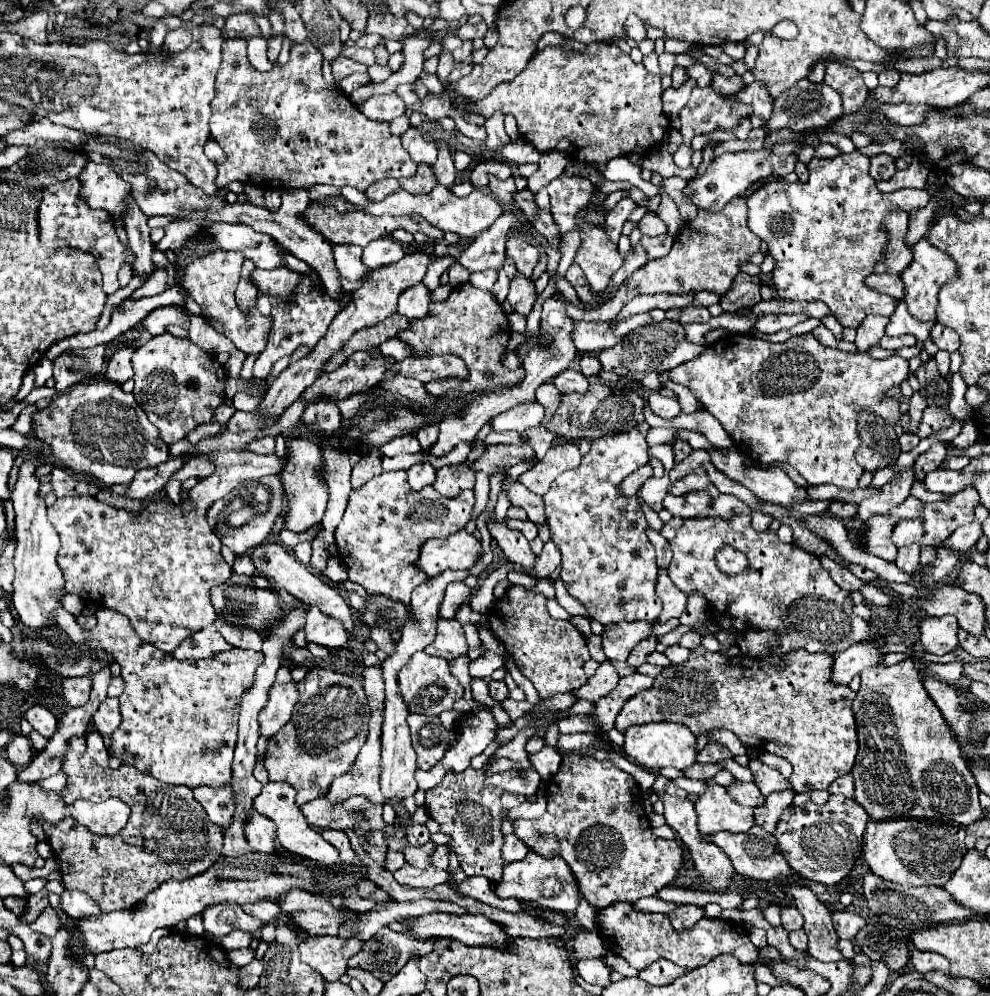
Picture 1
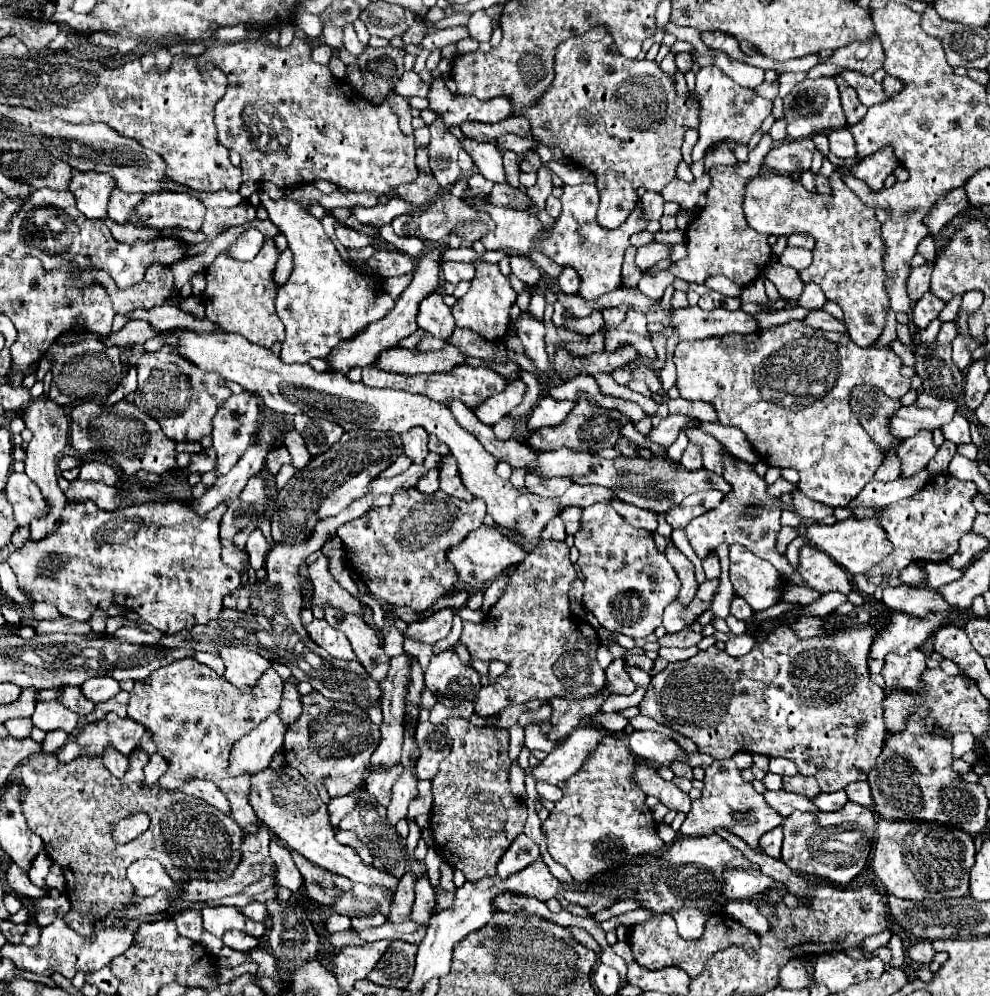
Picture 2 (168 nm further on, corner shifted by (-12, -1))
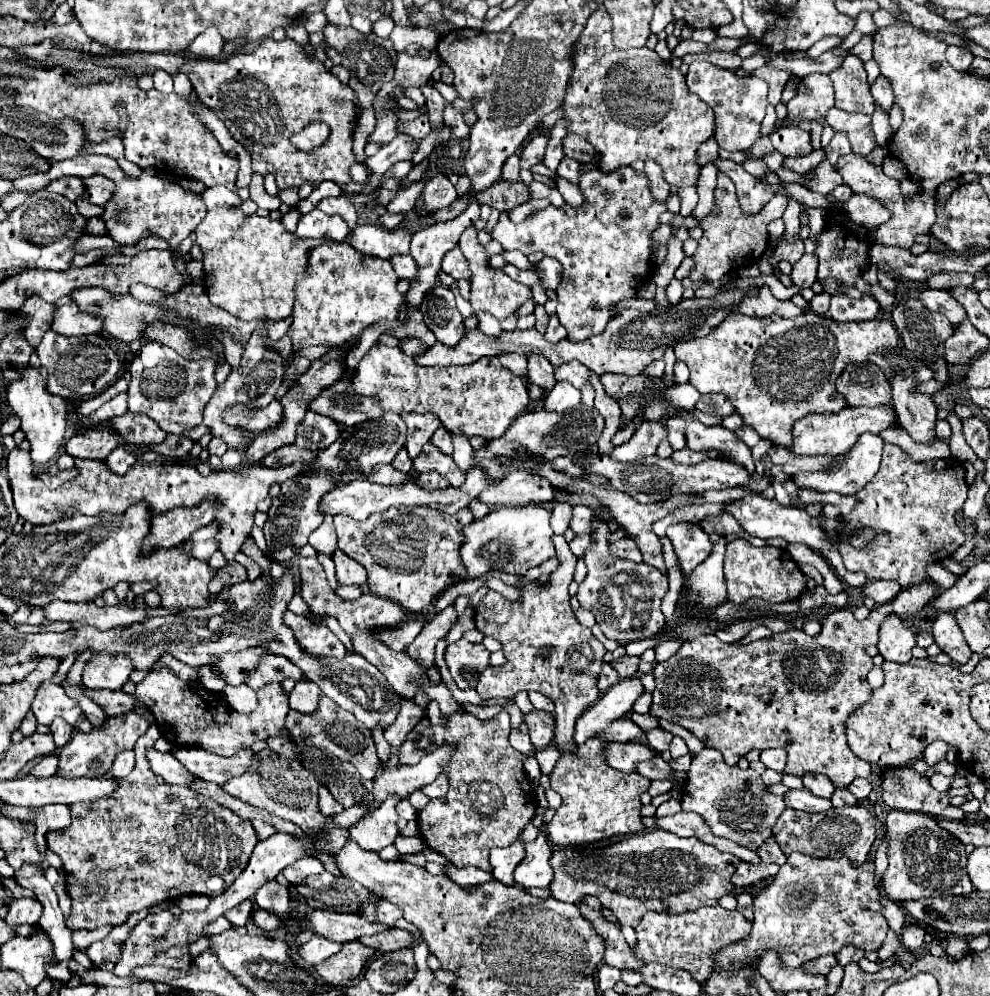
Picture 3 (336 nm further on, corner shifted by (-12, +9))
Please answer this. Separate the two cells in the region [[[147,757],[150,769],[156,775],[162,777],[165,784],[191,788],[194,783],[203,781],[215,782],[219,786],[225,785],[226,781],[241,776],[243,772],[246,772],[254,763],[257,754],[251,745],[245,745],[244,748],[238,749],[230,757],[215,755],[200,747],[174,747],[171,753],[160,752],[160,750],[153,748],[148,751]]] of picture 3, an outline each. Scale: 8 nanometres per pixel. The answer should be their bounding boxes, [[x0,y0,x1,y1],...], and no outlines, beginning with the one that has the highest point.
[[171,745,257,786],[147,748,200,788]]

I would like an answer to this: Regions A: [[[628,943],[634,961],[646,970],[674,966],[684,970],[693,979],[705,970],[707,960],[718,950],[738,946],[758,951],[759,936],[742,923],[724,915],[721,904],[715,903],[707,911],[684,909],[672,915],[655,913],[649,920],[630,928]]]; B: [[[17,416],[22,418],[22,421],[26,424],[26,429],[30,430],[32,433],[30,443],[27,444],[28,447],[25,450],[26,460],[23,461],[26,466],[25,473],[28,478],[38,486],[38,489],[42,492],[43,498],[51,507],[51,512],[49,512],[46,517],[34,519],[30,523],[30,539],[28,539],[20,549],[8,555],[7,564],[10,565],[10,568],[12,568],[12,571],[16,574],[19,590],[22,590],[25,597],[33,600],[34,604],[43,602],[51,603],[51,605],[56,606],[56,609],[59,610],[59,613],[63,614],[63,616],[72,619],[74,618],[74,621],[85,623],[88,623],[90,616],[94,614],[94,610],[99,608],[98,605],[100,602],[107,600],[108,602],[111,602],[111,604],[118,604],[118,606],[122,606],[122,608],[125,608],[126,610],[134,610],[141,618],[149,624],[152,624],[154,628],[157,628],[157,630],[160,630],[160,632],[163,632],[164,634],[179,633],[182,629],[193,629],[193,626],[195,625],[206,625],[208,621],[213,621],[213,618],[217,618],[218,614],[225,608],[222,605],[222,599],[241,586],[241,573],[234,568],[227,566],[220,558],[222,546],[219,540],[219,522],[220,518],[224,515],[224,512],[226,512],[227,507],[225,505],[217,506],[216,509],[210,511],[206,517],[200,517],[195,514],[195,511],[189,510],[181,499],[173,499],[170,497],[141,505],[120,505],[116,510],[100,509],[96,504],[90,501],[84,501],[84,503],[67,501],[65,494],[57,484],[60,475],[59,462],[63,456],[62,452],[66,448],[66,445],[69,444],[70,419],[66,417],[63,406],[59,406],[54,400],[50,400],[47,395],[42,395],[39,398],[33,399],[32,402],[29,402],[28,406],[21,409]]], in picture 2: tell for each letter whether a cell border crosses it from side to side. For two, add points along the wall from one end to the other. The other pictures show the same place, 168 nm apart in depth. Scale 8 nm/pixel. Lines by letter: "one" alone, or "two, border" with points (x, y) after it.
A: two, border (721, 912), (710, 913), (705, 918), (703, 930), (696, 939), (681, 937), (672, 915)
B: two, border (67, 501), (58, 518), (57, 528), (40, 540), (30, 539)

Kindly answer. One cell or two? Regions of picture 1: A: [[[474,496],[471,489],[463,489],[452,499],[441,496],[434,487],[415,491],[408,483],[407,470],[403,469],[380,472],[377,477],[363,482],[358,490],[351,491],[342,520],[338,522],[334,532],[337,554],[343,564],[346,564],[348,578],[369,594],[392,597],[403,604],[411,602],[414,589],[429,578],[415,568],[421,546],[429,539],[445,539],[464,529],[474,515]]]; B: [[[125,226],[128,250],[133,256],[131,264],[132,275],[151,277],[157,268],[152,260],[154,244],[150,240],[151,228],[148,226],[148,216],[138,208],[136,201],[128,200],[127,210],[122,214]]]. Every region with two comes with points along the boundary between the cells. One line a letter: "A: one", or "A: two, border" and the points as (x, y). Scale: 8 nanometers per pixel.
A: one
B: one

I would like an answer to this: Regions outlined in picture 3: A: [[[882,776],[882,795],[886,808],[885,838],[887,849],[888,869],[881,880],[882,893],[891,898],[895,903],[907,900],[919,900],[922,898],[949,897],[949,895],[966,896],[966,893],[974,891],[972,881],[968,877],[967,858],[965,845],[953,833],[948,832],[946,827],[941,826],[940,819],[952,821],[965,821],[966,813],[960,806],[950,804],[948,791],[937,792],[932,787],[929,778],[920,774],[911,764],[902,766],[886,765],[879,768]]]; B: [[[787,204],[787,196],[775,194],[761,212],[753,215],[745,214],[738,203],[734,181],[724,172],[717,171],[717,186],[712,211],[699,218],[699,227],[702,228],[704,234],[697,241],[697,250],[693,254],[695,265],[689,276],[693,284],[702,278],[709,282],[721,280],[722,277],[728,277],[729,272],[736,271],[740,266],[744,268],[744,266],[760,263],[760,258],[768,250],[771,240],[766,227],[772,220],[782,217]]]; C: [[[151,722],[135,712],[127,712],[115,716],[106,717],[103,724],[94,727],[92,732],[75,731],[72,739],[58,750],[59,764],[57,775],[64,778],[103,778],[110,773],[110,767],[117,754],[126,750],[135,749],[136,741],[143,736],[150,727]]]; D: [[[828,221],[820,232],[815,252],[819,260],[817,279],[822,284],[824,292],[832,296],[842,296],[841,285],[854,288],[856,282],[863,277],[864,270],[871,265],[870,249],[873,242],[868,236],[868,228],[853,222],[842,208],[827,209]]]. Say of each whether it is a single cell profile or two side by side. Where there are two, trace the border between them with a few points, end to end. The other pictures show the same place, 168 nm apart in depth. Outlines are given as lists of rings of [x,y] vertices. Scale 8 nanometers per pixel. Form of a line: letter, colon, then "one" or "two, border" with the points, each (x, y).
A: two, border (888, 809), (919, 811), (940, 818)
B: one
C: one
D: one

